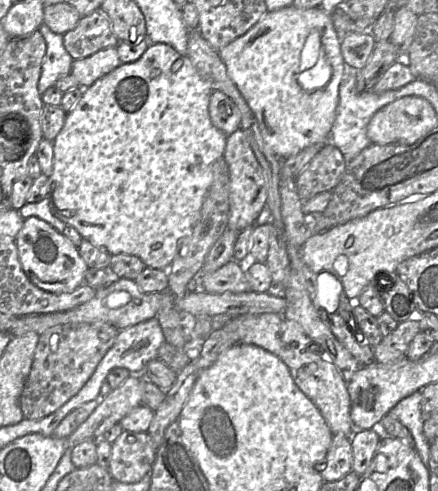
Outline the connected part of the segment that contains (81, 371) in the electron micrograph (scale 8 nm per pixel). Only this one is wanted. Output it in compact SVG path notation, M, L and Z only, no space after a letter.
M93 323L56 325L39 337L30 373L20 396L25 419L42 419L76 395L114 344L119 330L113 325Z

